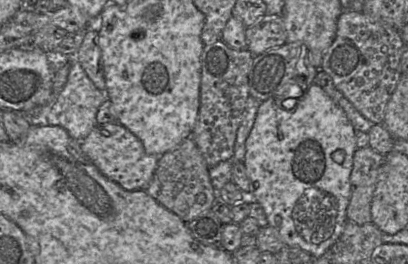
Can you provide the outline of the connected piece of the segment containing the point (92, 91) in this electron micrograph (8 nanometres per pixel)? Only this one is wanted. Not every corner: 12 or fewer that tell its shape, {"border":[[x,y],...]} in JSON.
{"border":[[77,56],[54,102],[25,114],[81,142],[106,101]]}

